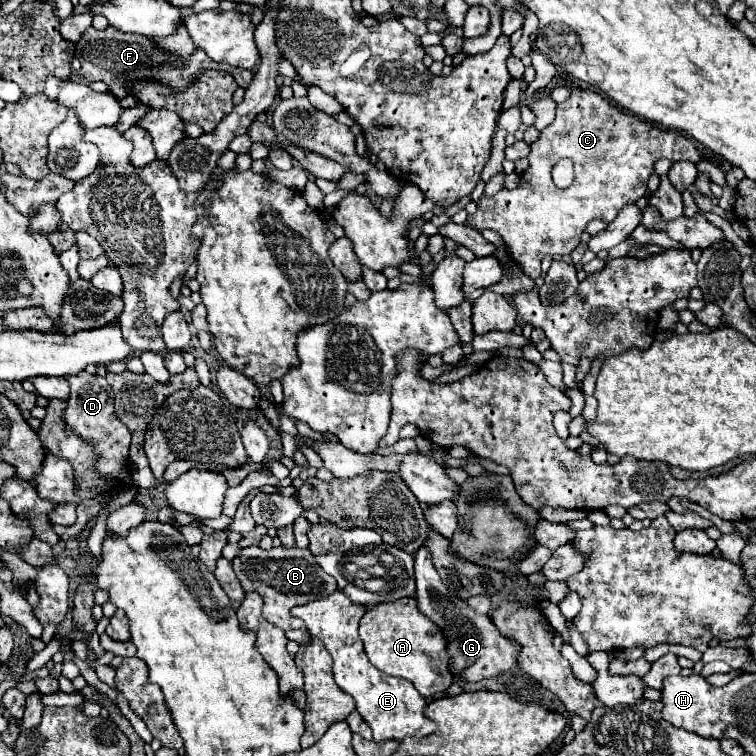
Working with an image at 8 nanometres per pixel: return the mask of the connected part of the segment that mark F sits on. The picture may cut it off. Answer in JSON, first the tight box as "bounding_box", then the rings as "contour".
{"bounding_box":[75,26,253,98],"contour":[[[111,26],[105,28],[105,30],[95,30],[95,28],[85,30],[85,36],[75,44],[75,58],[81,62],[81,76],[87,82],[97,82],[97,80],[105,82],[109,86],[109,90],[117,98],[127,96],[127,84],[133,82],[133,80],[153,78],[153,80],[161,80],[161,82],[165,82],[169,86],[183,88],[183,86],[189,84],[189,80],[197,72],[209,70],[209,68],[225,70],[225,72],[233,74],[235,80],[243,88],[247,88],[247,84],[253,78],[253,72],[251,70],[245,70],[243,72],[241,68],[233,68],[233,66],[227,66],[227,64],[219,64],[215,60],[209,60],[209,56],[203,50],[199,50],[199,48],[187,60],[181,60],[181,58],[175,58],[175,56],[171,56],[171,54],[161,52],[159,48],[155,48],[155,44],[147,36],[125,34],[125,32],[119,32],[119,30],[111,28]]]}

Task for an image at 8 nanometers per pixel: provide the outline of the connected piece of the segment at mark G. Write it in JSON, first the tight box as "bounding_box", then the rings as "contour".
{"bounding_box":[415,548,521,682],"contour":[[[419,548],[415,554],[415,582],[417,582],[417,608],[437,624],[447,640],[449,652],[449,672],[461,682],[481,682],[487,678],[497,678],[505,672],[519,668],[521,646],[507,636],[503,636],[489,616],[477,614],[465,600],[447,600],[449,588],[441,582],[441,576],[433,568],[431,554],[427,548]]]}

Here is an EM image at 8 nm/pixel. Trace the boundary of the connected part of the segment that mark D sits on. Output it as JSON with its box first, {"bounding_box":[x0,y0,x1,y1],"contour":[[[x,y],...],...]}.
{"bounding_box":[63,372,131,484],"contour":[[[81,372],[77,376],[67,376],[67,382],[71,386],[69,400],[65,402],[67,408],[63,412],[63,422],[65,426],[73,428],[77,436],[87,440],[93,446],[93,452],[97,452],[95,468],[99,474],[113,476],[117,480],[125,478],[125,484],[131,482],[131,474],[125,470],[125,458],[129,454],[129,444],[131,444],[131,432],[117,420],[113,414],[113,390],[107,384],[103,376]]]}

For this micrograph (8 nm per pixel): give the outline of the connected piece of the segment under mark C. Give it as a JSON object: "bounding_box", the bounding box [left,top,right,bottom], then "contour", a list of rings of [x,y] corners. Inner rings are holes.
{"bounding_box":[467,86,703,280],"contour":[[[575,86],[569,90],[571,96],[557,104],[555,120],[531,144],[527,156],[529,168],[521,174],[521,184],[515,190],[502,188],[491,198],[481,198],[477,202],[477,214],[467,218],[467,224],[477,230],[491,228],[501,234],[513,260],[533,280],[541,274],[541,258],[545,254],[565,256],[579,246],[587,222],[603,220],[609,224],[625,204],[639,200],[661,158],[669,158],[671,162],[689,160],[695,164],[703,160],[693,142],[679,132],[657,128],[613,106],[591,88]],[[561,158],[573,160],[575,178],[579,178],[579,182],[573,182],[565,190],[551,182],[551,168]]]}

